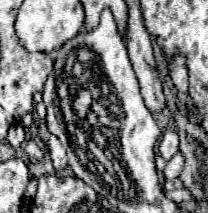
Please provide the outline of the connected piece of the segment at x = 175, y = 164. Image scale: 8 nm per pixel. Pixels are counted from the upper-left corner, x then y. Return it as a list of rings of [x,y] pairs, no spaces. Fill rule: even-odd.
[[[177,152],[177,154],[167,162],[167,166],[165,166],[163,174],[165,174],[165,178],[167,178],[167,180],[175,180],[175,178],[179,176],[181,168],[183,168],[183,156],[181,156],[181,152]]]

